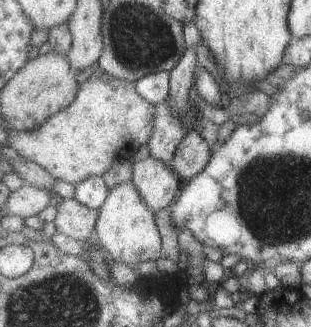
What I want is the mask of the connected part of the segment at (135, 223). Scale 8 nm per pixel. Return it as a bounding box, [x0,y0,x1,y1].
[97,183,165,267]

